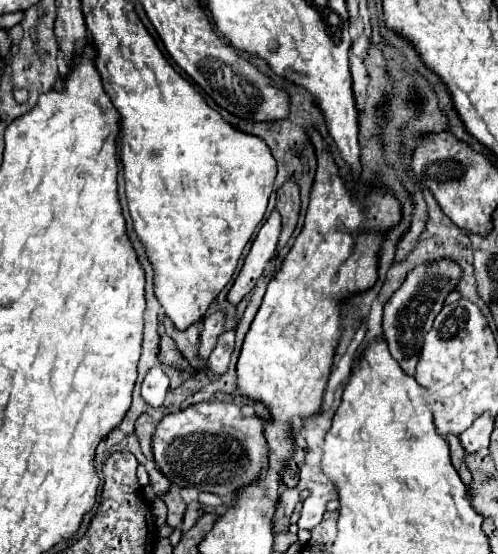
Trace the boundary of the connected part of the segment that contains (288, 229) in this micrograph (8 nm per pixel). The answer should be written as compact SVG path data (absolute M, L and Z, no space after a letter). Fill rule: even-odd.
M286 181L278 193L276 193L276 209L282 215L282 231L280 231L280 241L276 247L276 255L272 263L276 263L278 253L286 247L292 231L296 229L298 221L298 211L300 211L300 195L298 195L298 185L294 181Z

